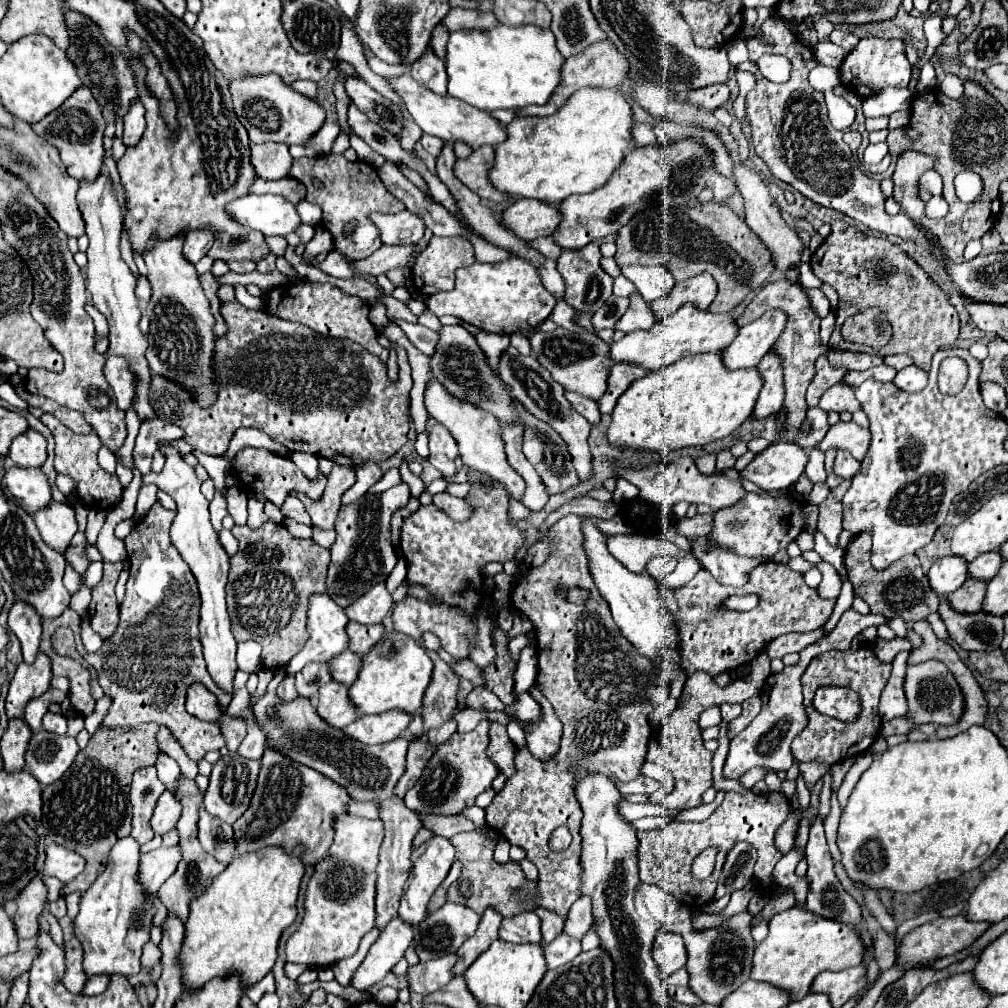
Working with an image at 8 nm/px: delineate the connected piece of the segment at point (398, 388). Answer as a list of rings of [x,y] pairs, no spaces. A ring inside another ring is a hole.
[[[224,302],[222,316],[228,324],[228,338],[216,340],[214,370],[220,378],[220,392],[214,406],[198,408],[178,384],[162,376],[152,376],[150,384],[150,404],[156,416],[182,426],[186,432],[184,440],[194,450],[216,456],[224,454],[232,434],[240,426],[266,432],[274,442],[286,446],[288,452],[310,452],[348,468],[358,468],[364,462],[380,464],[406,444],[412,376],[407,353],[402,347],[401,379],[394,383],[386,376],[386,364],[352,340],[328,338],[298,322],[282,320],[266,312],[252,312],[238,302]]]

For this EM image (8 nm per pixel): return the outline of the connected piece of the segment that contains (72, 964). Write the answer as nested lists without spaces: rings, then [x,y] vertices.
[[[72,938],[72,940],[64,942],[64,952],[66,952],[66,974],[62,978],[62,984],[72,994],[80,994],[82,986],[88,980],[82,970],[82,946],[76,938]]]

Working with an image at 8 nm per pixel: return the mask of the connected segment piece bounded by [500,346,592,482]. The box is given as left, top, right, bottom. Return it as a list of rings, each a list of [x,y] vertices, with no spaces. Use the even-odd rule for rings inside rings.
[[[508,348],[508,352],[500,358],[500,374],[502,380],[512,388],[514,398],[518,398],[528,412],[532,412],[536,418],[548,422],[554,430],[560,432],[564,442],[568,444],[568,452],[572,454],[572,464],[578,472],[578,478],[582,482],[588,482],[592,478],[592,454],[588,450],[588,434],[590,434],[590,422],[584,420],[574,408],[570,408],[568,400],[564,398],[564,388],[552,380],[550,372],[542,368],[540,362],[534,362],[534,356],[522,356],[516,348]]]

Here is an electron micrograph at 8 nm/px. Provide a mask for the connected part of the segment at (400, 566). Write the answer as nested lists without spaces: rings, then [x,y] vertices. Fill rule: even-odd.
[[[400,557],[390,576],[386,579],[385,585],[390,593],[398,588],[406,579],[407,565],[404,557]]]

